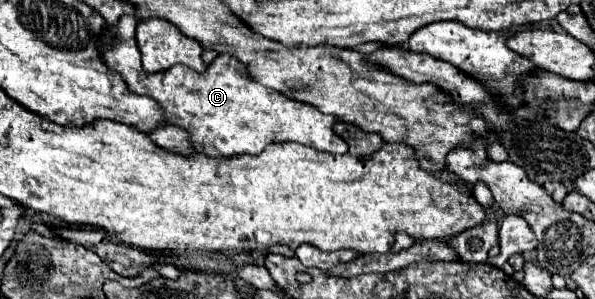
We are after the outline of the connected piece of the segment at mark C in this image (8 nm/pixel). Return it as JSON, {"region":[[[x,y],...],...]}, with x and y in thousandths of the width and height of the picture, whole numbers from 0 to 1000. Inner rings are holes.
{"region":[[[207,54],[200,80],[180,87],[170,114],[170,181],[183,227],[207,247],[220,308],[254,321],[274,368],[277,408],[318,441],[328,502],[355,528],[388,528],[402,515],[439,515],[449,482],[499,475],[556,515],[580,515],[583,475],[560,441],[563,388],[536,375],[529,355],[482,328],[479,314],[445,294],[415,254],[415,221],[392,187],[365,187],[341,247],[291,221],[277,241],[250,247],[237,227],[237,174],[227,147],[230,60]]]}

